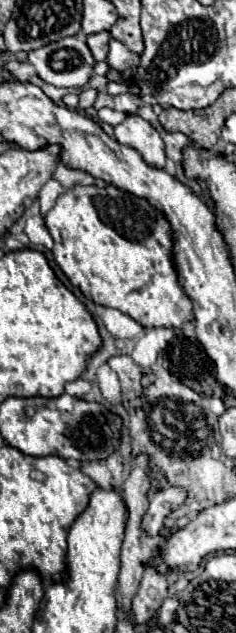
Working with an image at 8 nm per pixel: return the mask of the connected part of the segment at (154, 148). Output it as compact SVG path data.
M127 114L125 120L115 126L115 138L121 144L133 146L147 164L155 168L165 166L165 144L161 142L159 132L141 116Z

